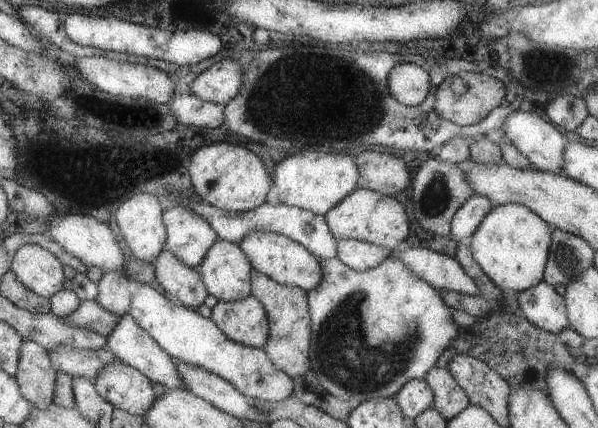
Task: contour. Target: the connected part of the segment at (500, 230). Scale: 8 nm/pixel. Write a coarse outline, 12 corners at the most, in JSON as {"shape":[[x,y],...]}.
{"shape":[[494,206],[471,257],[502,293],[543,277],[553,227]]}

